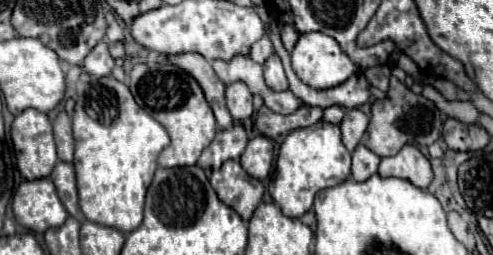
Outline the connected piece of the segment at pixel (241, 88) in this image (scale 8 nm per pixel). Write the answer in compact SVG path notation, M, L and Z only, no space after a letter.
M245 82L229 84L225 90L225 102L227 102L227 110L231 112L233 120L245 120L253 116L251 92Z

